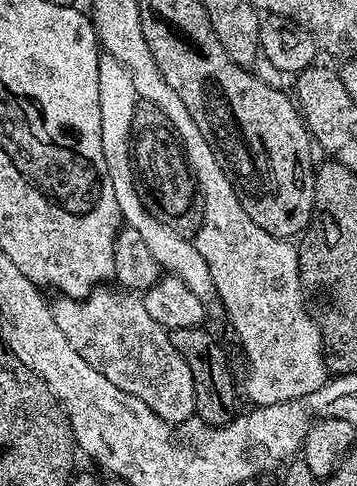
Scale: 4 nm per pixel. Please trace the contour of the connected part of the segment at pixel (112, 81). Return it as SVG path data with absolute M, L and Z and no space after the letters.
M102 54L98 61L98 98L101 107L101 151L105 154L105 168L109 170L109 179L113 182L113 196L117 199L117 207L123 216L123 225L126 228L137 231L141 235L141 240L149 247L153 253L159 266L164 270L170 271L172 274L178 275L185 283L185 287L189 287L189 291L193 291L193 295L197 295L197 299L201 299L204 307L213 307L219 305L219 296L215 290L213 283L213 275L209 275L209 265L205 263L205 259L201 259L201 251L197 251L194 240L188 239L183 234L173 231L173 227L169 227L165 223L161 223L153 214L145 207L145 198L141 192L140 186L137 184L137 174L135 171L135 159L133 156L133 133L131 137L131 128L135 125L135 109L139 107L139 100L136 95L136 88L133 87L132 77L121 63L117 63L109 54Z

